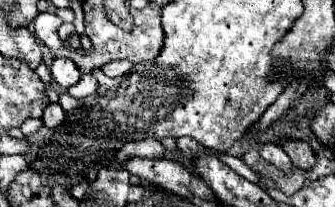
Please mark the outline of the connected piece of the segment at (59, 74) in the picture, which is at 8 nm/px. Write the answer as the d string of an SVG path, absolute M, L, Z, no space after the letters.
M55 58L53 64L51 64L51 74L53 74L53 78L55 78L63 88L69 88L69 86L77 84L79 78L81 78L79 68L77 68L75 62L71 62L69 58Z

